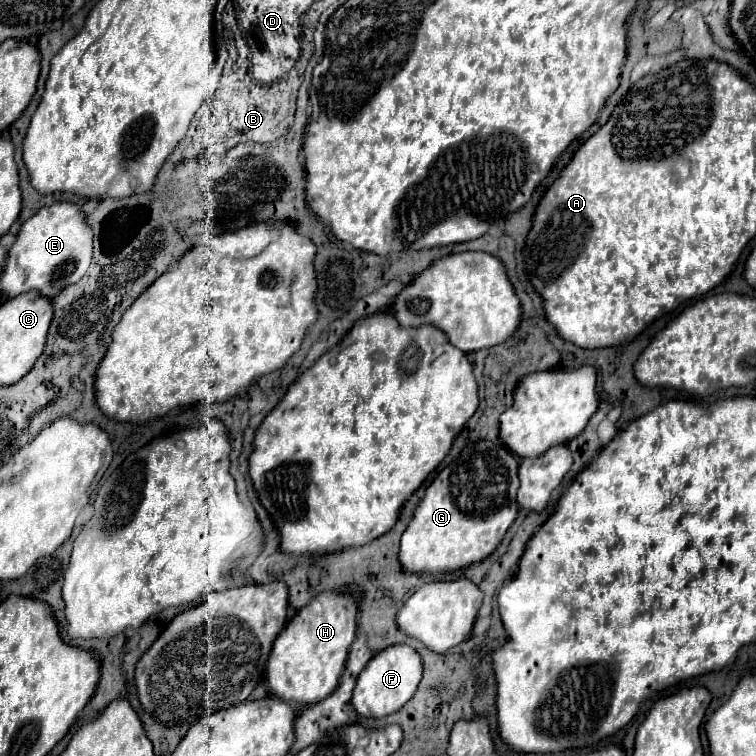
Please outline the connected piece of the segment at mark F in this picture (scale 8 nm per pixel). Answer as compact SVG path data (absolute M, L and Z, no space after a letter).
M409 645L387 647L385 651L373 655L369 665L361 671L361 677L357 677L351 705L363 717L383 717L395 713L413 697L421 681L421 673L423 673L423 661L413 647Z

